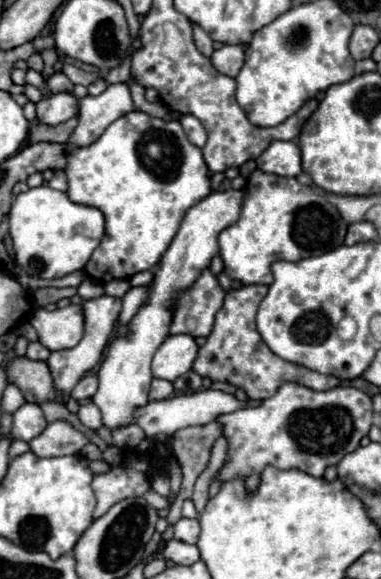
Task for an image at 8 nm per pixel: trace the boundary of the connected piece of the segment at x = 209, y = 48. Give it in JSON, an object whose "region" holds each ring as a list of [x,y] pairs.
{"region":[[[195,24],[195,26],[193,26],[193,36],[195,36],[195,46],[197,46],[197,50],[199,50],[203,56],[211,56],[215,48],[213,48],[213,40],[209,38],[209,34]]]}

